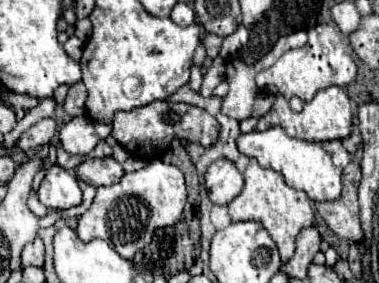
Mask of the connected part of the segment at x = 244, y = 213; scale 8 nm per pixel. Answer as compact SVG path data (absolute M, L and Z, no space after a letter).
M249 159L245 169L243 191L227 205L233 221L257 221L261 223L279 247L281 261L289 261L295 251L295 237L303 227L311 227L315 221L315 209L305 191L297 191L285 185L283 177L273 169L263 169L255 159Z

